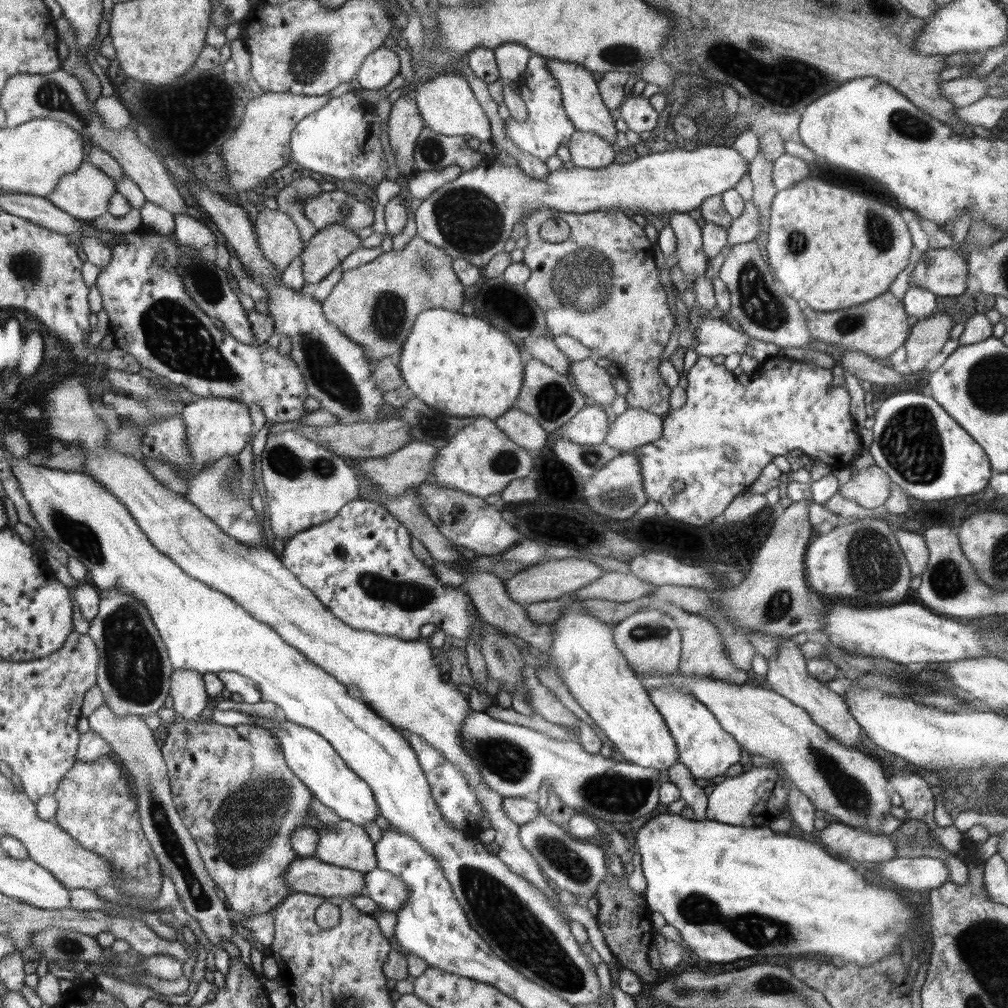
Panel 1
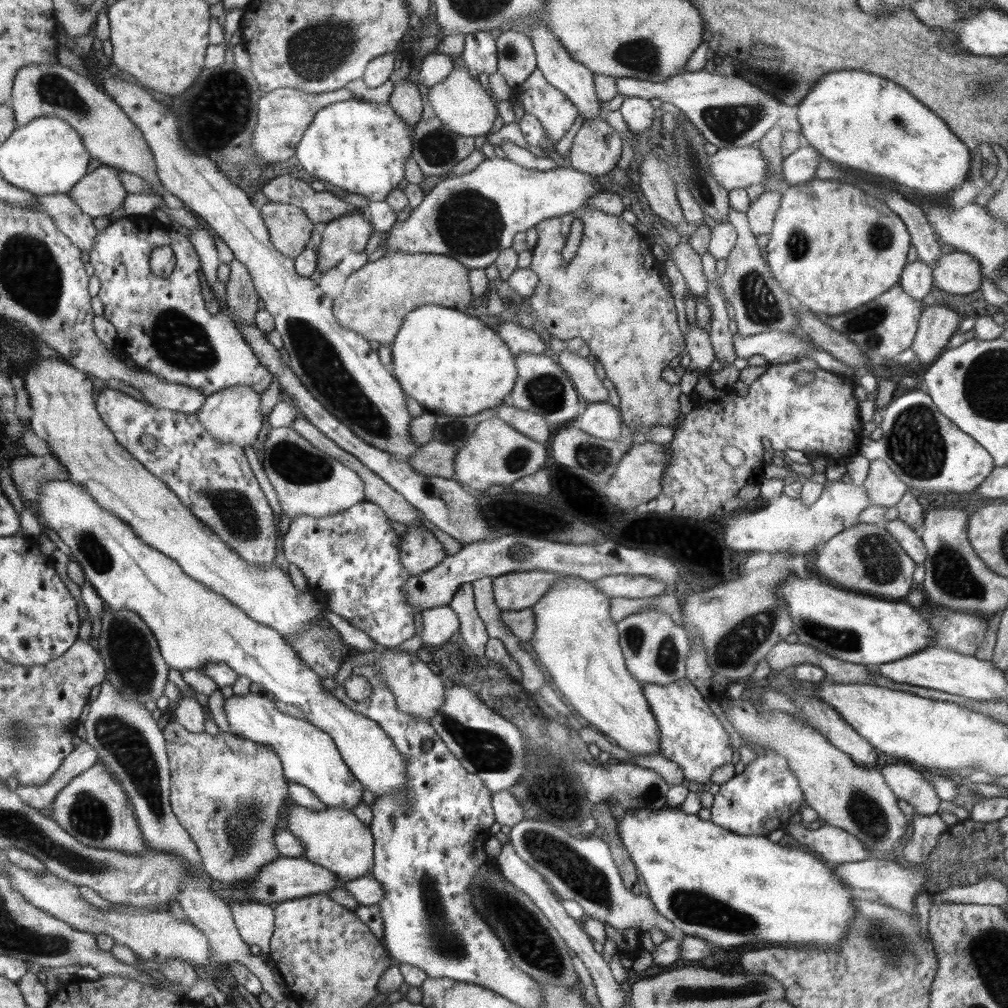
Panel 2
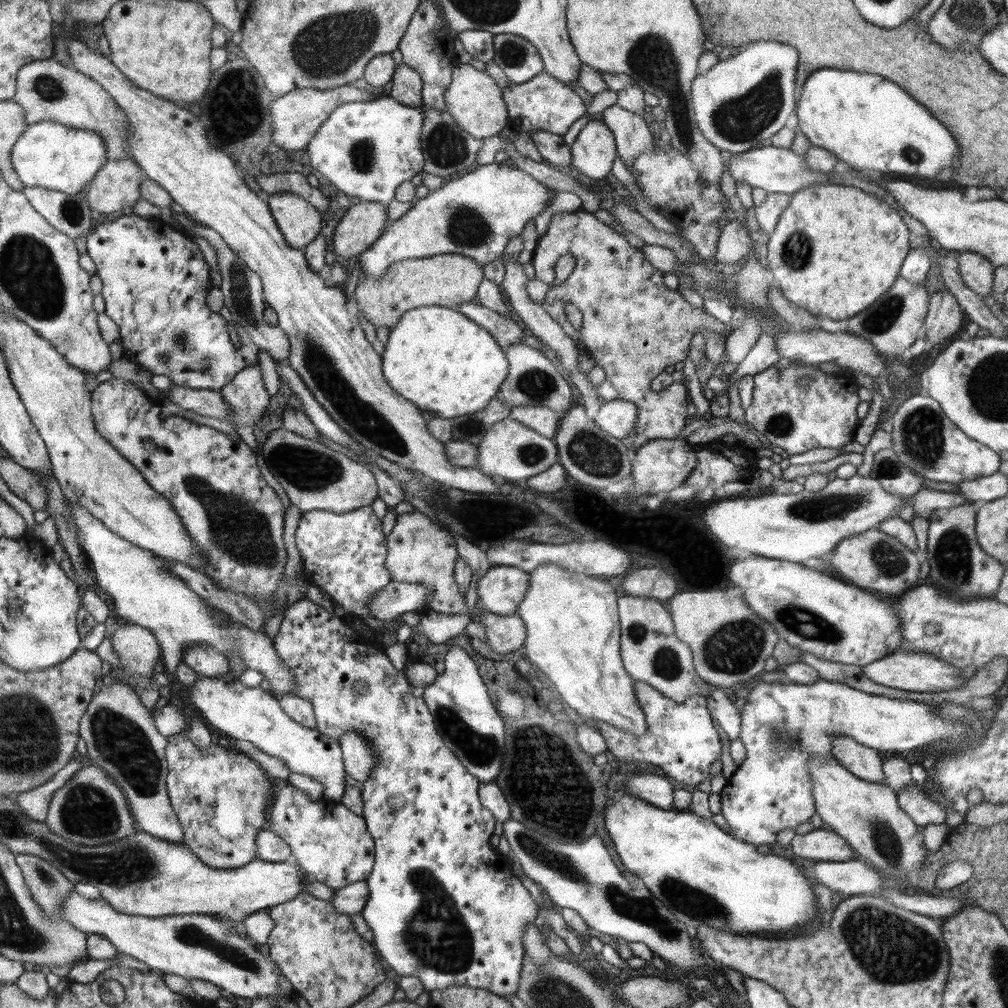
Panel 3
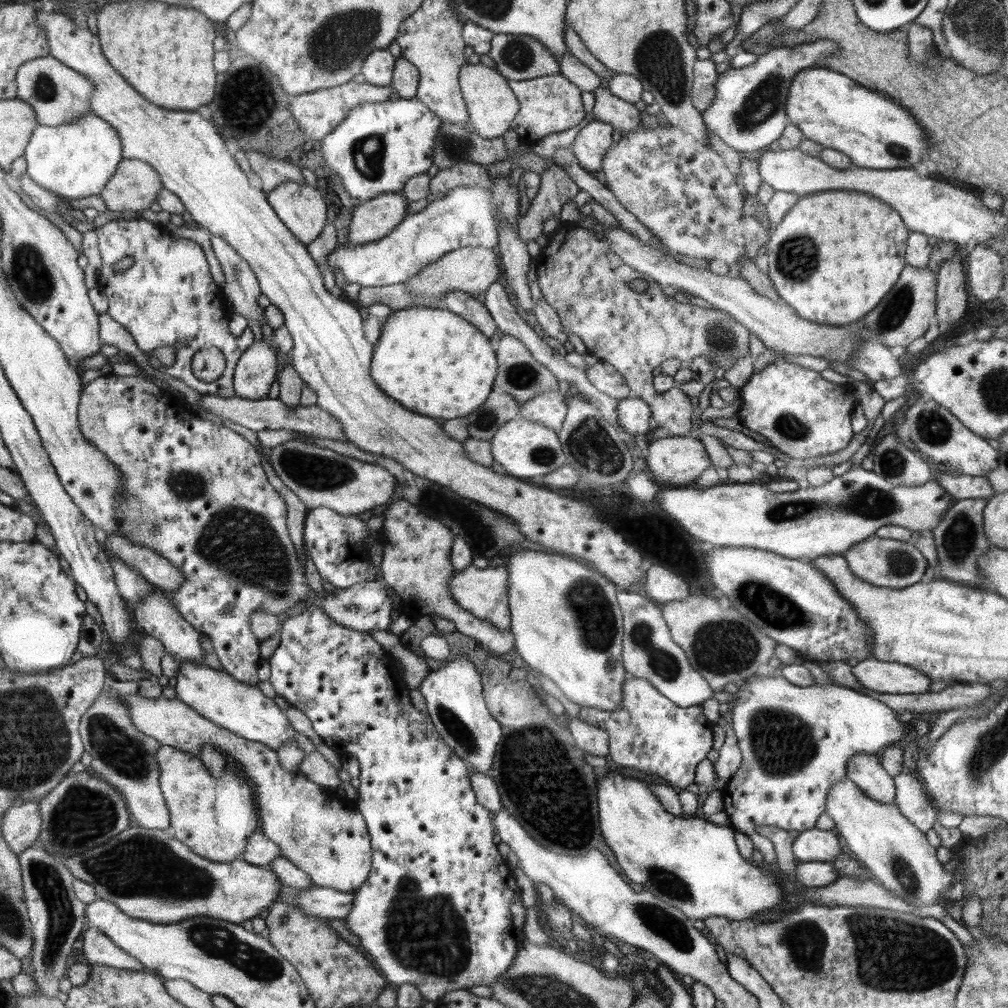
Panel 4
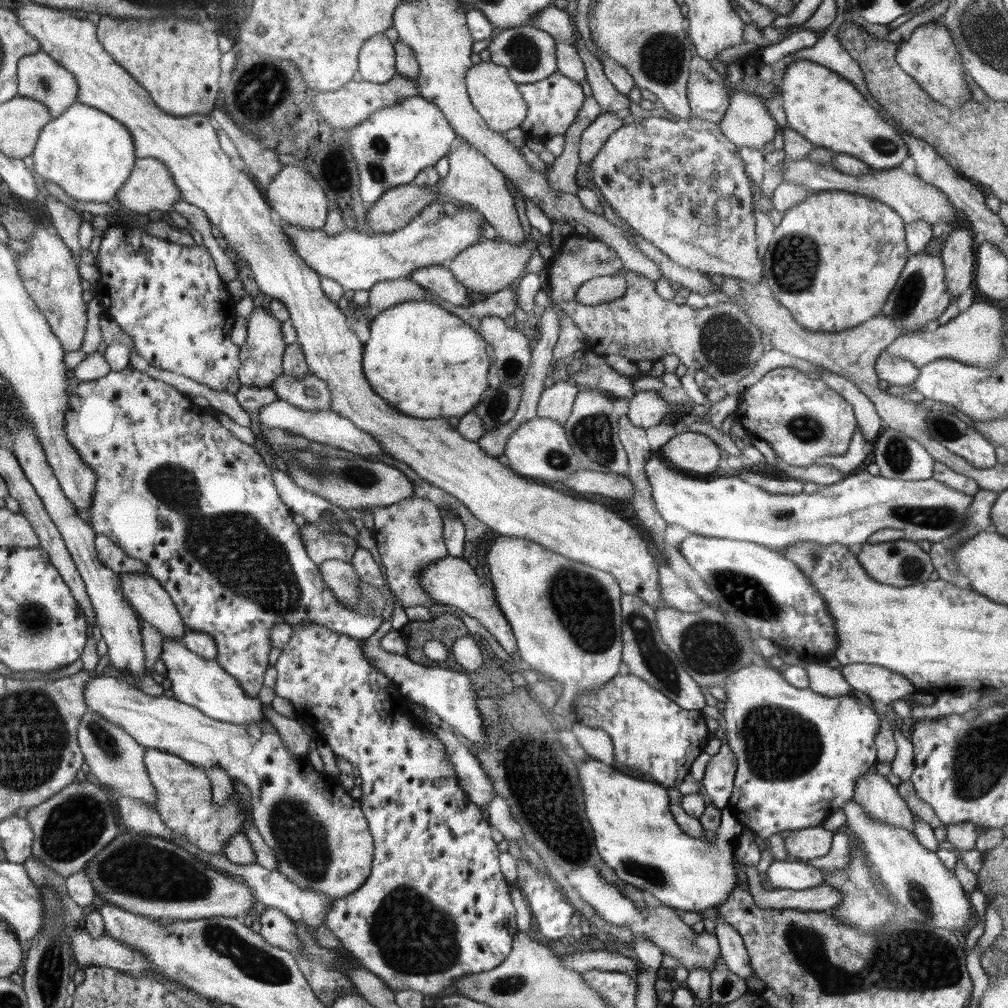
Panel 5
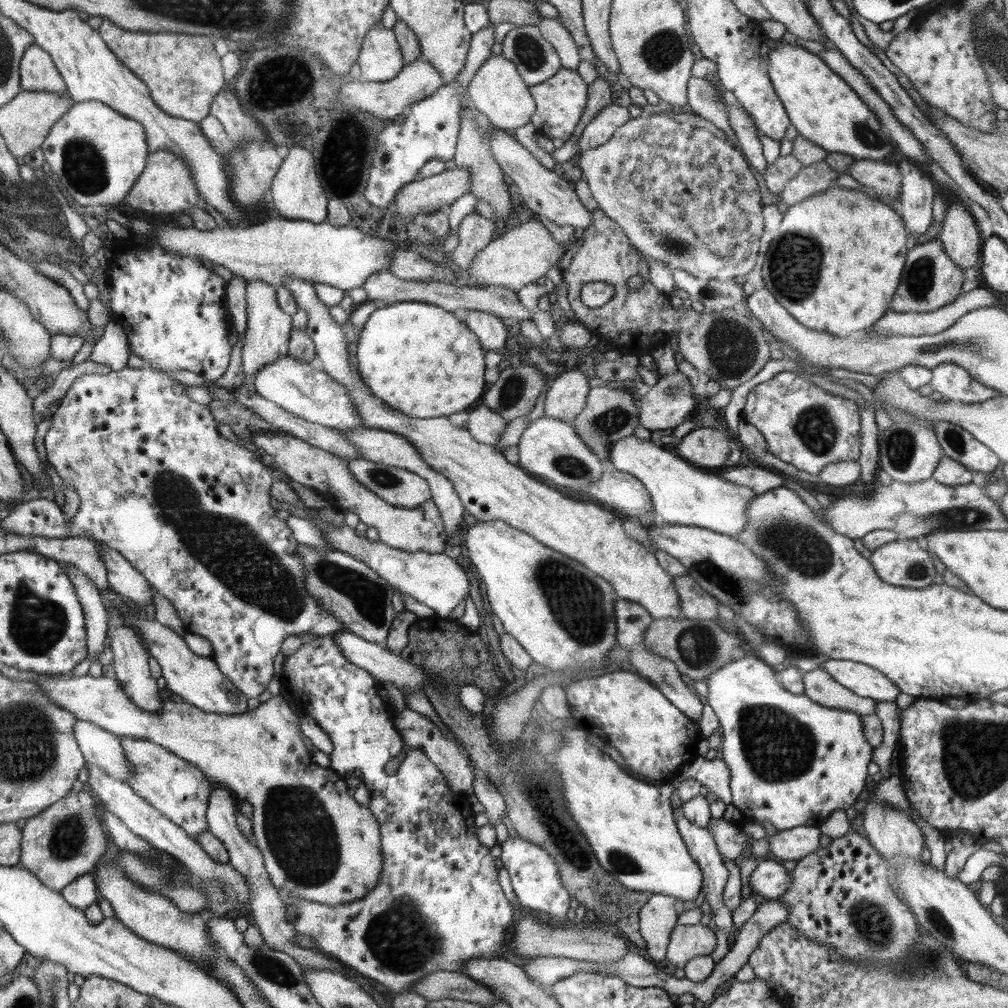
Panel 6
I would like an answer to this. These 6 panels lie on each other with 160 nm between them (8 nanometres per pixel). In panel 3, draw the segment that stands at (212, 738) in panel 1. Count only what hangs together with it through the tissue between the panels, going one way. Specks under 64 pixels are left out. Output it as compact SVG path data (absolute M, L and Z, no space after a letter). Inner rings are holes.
M186 732L167 739L166 788L184 831L184 845L210 868L237 870L250 864L258 855L256 836L268 823L266 810L274 781L254 759L232 745L230 749L219 744L198 748Z

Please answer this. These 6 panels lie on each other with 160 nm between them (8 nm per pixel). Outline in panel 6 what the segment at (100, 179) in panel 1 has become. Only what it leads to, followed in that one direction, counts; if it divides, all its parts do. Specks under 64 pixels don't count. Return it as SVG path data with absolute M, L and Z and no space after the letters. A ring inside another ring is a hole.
M159 148L149 153L142 174L125 199L132 208L139 208L144 212L156 212L156 214L172 214L179 210L187 212L202 202L189 164L167 148Z

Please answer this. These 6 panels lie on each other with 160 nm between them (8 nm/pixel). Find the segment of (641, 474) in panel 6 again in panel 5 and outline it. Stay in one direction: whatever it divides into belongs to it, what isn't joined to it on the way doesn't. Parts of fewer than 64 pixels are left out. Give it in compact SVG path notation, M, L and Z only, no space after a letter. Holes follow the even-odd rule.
M651 452L647 458L646 475L655 505L667 523L665 553L669 560L665 563L676 575L684 577L692 591L711 607L718 607L716 596L679 550L681 542L691 533L708 538L753 542L778 552L802 541L840 543L847 547L864 545L874 532L887 528L904 531L904 539L917 544L922 540L945 542L961 527L973 503L973 496L933 478L891 479L861 471L852 476L845 475L834 484L820 484L812 494L770 494L740 477L688 476L670 468L659 452Z

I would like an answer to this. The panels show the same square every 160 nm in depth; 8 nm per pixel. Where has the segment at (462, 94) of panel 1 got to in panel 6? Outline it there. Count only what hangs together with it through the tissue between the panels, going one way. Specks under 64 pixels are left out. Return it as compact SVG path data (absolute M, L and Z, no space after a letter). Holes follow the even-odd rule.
M501 54L488 58L474 73L467 94L472 106L483 112L493 126L502 131L529 124L536 108L529 86L522 80L516 65Z

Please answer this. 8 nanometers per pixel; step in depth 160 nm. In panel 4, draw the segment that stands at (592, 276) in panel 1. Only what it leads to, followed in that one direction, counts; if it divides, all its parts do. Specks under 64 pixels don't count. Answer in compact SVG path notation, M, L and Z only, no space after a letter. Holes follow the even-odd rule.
M565 222L548 239L547 245L537 256L537 280L543 299L558 313L562 332L578 336L588 355L596 356L603 363L612 364L612 368L625 378L626 386L630 388L629 397L644 400L650 406L652 427L664 426L670 430L670 436L690 435L693 414L690 397L677 386L667 392L656 392L653 370L670 358L688 363L694 358L704 357L711 360L716 368L722 367L728 372L740 357L750 354L749 330L727 312L678 302L674 297L664 295L660 284L624 264L594 229L584 229L578 222ZM634 280L638 280L641 287L631 288L629 282Z

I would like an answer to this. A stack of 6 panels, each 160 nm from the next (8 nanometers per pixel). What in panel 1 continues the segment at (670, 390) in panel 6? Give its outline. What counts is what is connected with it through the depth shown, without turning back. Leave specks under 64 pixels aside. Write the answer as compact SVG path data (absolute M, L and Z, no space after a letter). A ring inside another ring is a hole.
M589 403L580 409L562 429L563 438L570 439L576 444L604 443L609 431L608 416L603 406L592 406Z

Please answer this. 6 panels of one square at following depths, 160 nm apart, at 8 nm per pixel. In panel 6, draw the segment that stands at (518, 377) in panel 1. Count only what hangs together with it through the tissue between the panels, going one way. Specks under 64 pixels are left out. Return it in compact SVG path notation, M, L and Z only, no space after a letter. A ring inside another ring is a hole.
M422 301L397 302L374 310L356 348L358 373L372 395L406 416L423 419L462 412L483 396L485 354L465 321Z

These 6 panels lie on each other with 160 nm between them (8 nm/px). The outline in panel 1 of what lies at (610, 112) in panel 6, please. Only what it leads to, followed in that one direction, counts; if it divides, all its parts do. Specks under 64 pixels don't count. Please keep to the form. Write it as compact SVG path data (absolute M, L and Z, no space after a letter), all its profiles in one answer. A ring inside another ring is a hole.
M576 130L569 142L571 161L575 167L598 169L613 162L616 152L613 146L594 132Z

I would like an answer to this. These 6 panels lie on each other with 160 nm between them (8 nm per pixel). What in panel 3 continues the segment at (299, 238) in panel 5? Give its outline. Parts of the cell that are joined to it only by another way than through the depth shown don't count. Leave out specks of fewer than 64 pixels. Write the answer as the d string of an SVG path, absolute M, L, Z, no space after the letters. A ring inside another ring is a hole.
M513 164L480 165L470 173L453 176L428 196L417 199L416 204L402 218L389 222L383 233L358 257L364 275L382 278L390 265L406 259L422 259L432 255L461 254L484 266L503 256L510 237L520 235L526 222L535 218L555 197L556 190L540 184L532 175Z

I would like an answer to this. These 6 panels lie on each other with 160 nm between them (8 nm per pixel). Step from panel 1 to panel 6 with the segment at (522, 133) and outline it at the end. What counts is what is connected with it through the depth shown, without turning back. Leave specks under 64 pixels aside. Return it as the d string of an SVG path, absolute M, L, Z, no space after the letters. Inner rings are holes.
M560 67L552 78L529 87L529 91L536 103L530 124L539 131L539 134L549 136L551 139L560 138L563 141L570 139L582 114L585 113L588 98L588 85L578 71Z

